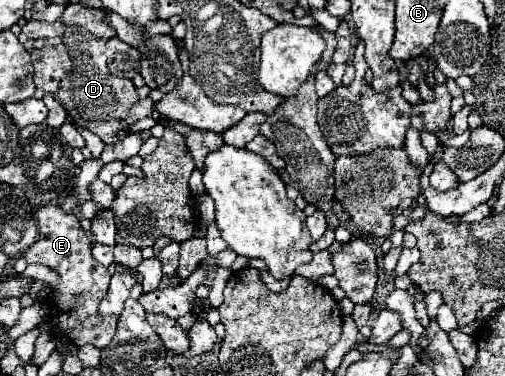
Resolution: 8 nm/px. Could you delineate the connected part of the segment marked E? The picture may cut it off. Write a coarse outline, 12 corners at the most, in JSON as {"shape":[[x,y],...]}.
{"shape":[[37,210],[27,264],[61,276],[49,322],[75,346],[105,348],[117,326],[99,316],[109,272],[75,214]]}

